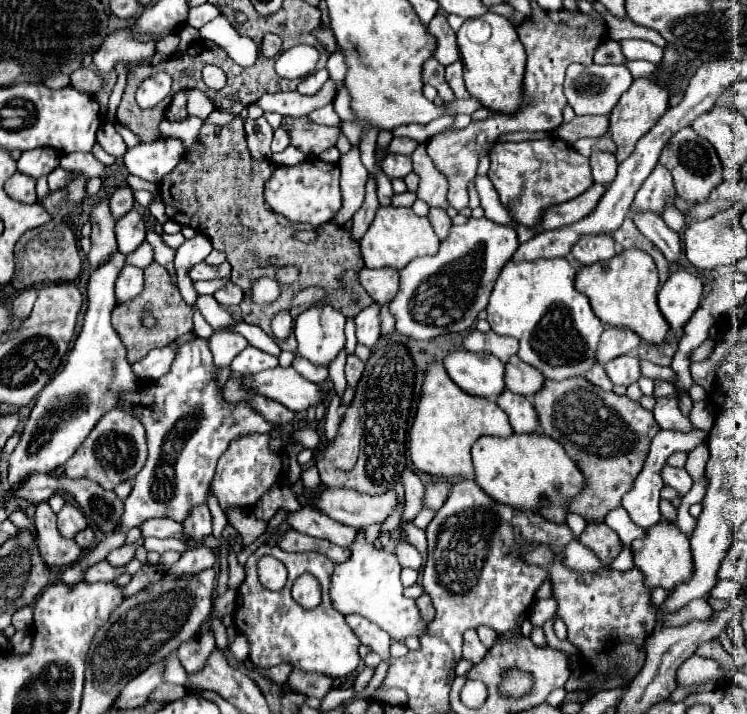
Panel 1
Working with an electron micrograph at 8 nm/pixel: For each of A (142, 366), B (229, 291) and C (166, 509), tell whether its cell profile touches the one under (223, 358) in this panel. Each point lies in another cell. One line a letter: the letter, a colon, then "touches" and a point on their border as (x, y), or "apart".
A: apart
B: apart
C: touches (211, 354)

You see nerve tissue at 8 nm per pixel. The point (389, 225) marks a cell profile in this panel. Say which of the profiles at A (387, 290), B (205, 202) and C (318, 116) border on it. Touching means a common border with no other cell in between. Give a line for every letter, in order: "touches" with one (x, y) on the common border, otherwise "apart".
A: touches (380, 267)
B: touches (360, 253)
C: apart

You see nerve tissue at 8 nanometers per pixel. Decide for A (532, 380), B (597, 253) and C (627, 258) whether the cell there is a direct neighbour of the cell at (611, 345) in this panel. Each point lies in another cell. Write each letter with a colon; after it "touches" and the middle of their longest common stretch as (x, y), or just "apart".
A: apart
B: apart
C: touches (627, 328)

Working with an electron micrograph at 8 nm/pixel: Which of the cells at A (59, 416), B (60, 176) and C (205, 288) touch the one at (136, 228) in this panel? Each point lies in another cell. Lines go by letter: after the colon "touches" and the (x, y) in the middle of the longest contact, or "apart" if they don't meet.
A: touches (121, 252)
B: apart
C: apart

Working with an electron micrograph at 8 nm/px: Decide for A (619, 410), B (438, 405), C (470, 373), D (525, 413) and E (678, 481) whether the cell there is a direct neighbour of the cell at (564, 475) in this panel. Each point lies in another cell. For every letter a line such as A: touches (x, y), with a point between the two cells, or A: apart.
A: touches (572, 460)
B: touches (475, 442)
C: apart
D: touches (525, 433)
E: apart

